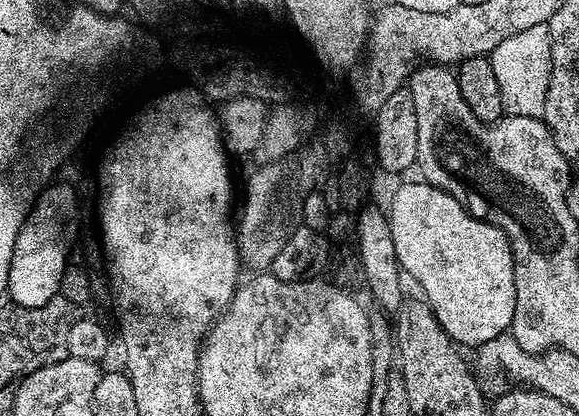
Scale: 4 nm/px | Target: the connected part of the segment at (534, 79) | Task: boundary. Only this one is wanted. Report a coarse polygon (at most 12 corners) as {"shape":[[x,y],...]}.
{"shape":[[548,24],[488,57],[506,113],[540,117],[553,69]]}

